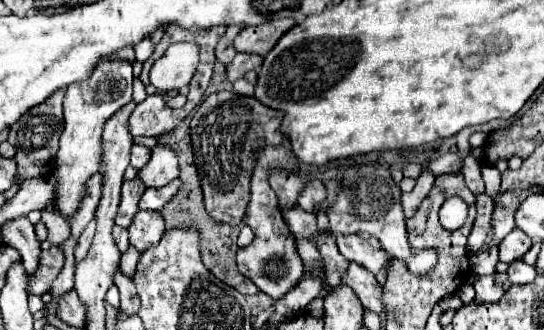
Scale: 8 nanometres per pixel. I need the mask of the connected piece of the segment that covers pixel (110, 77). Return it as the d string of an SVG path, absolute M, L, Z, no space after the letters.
M104 59L82 83L72 83L64 97L64 133L60 135L60 149L56 155L58 175L58 209L70 219L76 215L80 199L84 195L84 183L100 167L100 137L106 119L120 107L132 101L132 65L128 61Z

